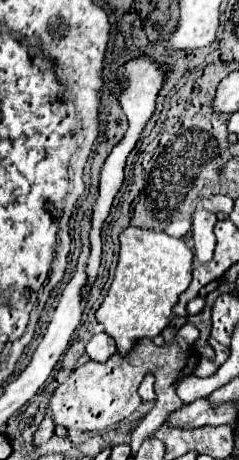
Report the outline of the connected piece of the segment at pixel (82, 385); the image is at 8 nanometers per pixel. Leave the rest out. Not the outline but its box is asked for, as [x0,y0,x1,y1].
[48,339,200,431]

